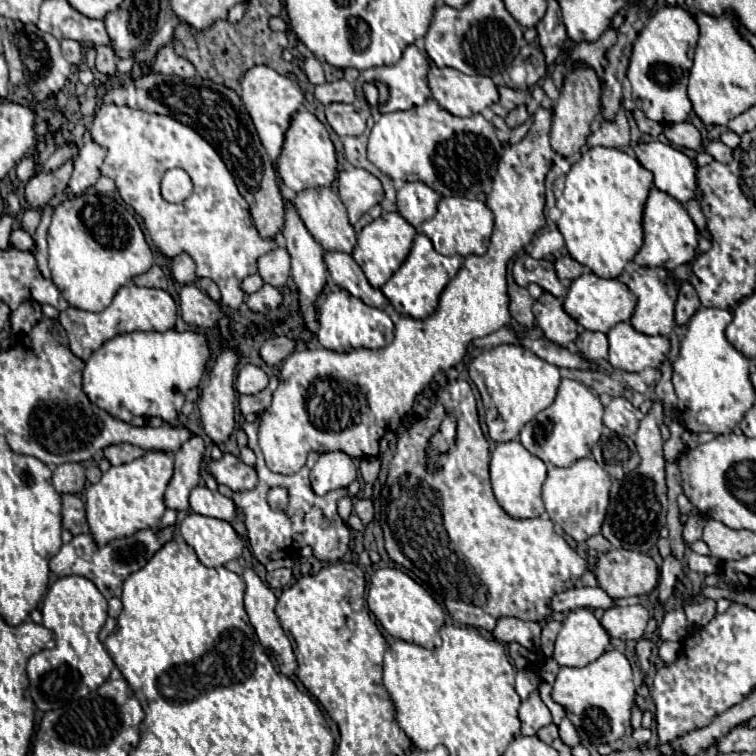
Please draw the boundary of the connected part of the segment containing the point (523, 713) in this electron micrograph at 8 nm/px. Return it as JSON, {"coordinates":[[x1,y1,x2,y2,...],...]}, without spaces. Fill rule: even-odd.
{"coordinates":[[533,692,529,700,521,702,519,720,521,720,521,734,523,736,535,736,539,732,539,728,551,724,551,712,541,702,537,692]]}

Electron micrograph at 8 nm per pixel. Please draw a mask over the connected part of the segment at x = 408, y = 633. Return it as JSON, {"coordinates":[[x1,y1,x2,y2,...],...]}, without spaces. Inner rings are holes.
{"coordinates":[[381,568,371,576,369,596,367,596,369,610,375,614,375,618,381,622,381,626,399,640,419,644,423,648,433,648,433,640,439,634,439,628,443,626,445,614,443,608,433,600,433,596,419,586,415,580,411,580,405,572,397,568]]}

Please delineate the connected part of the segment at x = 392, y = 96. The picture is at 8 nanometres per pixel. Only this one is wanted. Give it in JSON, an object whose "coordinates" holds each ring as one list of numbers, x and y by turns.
{"coordinates":[[415,44,405,48,403,58,393,66,379,66,369,68,361,72,359,84,363,82,381,82,387,86,389,96,385,102,379,104,381,112,397,112,397,110,409,110,415,106,421,106,429,98,429,86,427,86,427,72,429,72,429,60,425,60,425,52,421,52]]}

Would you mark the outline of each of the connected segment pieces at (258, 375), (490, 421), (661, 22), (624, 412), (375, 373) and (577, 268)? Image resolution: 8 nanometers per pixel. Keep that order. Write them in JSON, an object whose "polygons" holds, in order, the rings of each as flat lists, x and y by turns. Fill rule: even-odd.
{"polygons":[[[245,364,237,374,237,392,239,394,259,394,269,384,269,376,253,364]],[[501,344,491,350,483,350,469,364,469,376,481,394,487,432,495,442,517,440,521,428,531,422,535,414,553,404,561,382,557,366,539,358,521,344]],[[679,6,657,10,633,42,627,78,633,86,633,102,647,118,663,124,685,122,693,106,687,96,687,76,693,66,693,50,699,40,699,28,693,16]],[[611,398,609,406,605,408,603,424,621,436,633,436,639,428,637,416,627,398]],[[539,106,527,136,517,144,505,146,493,190,487,198,487,206,495,216,489,250,483,256,471,254,463,260,463,266,447,284,431,316,425,320,401,316,393,342,377,350,295,350,283,362,271,406,259,416,247,416,247,422,259,422,259,446,271,472,285,476,299,472,309,452,323,454,341,450,351,458,379,456,381,438,389,430,397,432,403,416,413,408,415,396,435,374,457,366,473,338,493,334,503,326,511,326,519,334,541,336,539,328,523,330,509,316,505,274,507,262,545,226,545,176,555,158,555,150,549,144,549,128,551,108]],[[561,256,557,262,555,262,555,270,557,270,557,276,563,280,563,282,573,282,577,276,585,274,587,268,581,266,577,260,573,260,571,256]]]}

